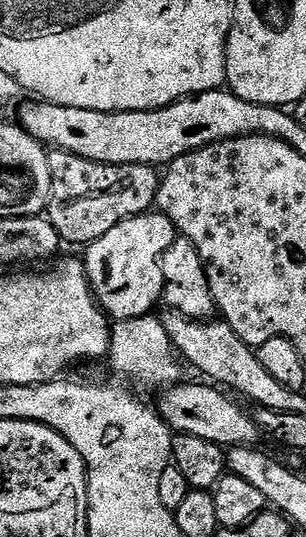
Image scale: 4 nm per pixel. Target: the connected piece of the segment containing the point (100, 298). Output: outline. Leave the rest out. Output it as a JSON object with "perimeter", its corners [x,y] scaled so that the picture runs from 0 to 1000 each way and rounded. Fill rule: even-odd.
{"perimeter":[[[484,393],[382,415],[382,423],[369,423],[369,430],[343,430],[343,438],[330,438],[330,445],[281,458],[284,527],[297,533],[297,544],[310,547],[324,574],[350,585],[353,592],[405,598],[408,594],[477,590],[503,577],[493,574],[507,566],[516,570],[529,562],[539,512],[526,512],[526,482],[539,475],[539,467],[552,467],[575,439],[572,417],[536,397]]]}

